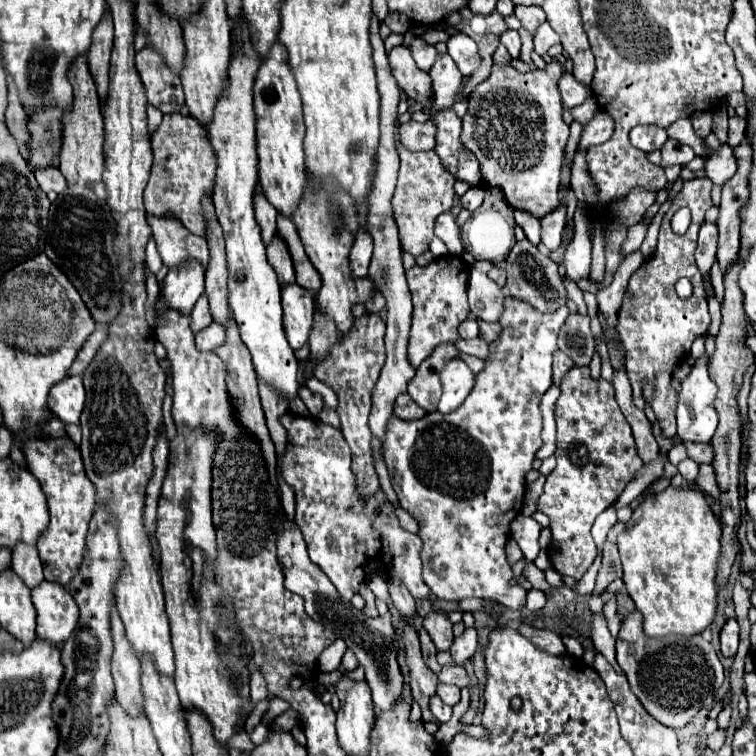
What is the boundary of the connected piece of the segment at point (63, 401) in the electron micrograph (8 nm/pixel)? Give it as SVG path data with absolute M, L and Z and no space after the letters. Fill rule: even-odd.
M67 377L51 389L47 405L63 421L79 425L79 417L85 405L85 389L81 377Z

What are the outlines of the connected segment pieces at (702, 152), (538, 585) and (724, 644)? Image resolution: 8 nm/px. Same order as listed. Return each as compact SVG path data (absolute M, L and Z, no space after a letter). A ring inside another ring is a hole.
M683 117L683 119L675 121L675 123L671 123L671 125L667 127L667 135L669 135L671 139L677 139L677 141L693 147L693 151L695 151L699 157L703 157L703 159L709 159L709 157L713 155L713 149L709 149L709 147L705 145L705 139L701 139L701 137L693 131L693 125L691 125L691 119L689 119L689 117Z
M525 561L523 577L531 583L531 587L533 587L533 589L541 589L541 591L545 591L545 593L549 591L549 583L545 581L545 573L543 573L543 571L539 571L539 569L535 567L535 563Z
M729 619L721 629L721 653L725 657L733 657L739 645L739 625L737 619Z

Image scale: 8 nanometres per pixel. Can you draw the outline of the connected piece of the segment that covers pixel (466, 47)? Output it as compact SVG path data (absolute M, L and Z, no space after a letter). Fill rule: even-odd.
M459 33L459 35L449 37L447 49L449 49L449 55L453 57L455 65L459 67L461 75L469 77L469 75L473 75L473 73L479 69L479 65L481 65L481 55L479 55L477 43L475 43L469 35Z

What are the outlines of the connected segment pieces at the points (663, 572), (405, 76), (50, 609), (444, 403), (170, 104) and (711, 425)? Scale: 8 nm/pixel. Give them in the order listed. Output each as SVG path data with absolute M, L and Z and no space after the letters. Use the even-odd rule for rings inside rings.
M671 489L647 497L617 537L623 563L623 581L637 611L643 615L647 637L691 637L703 633L717 615L717 567L721 559L721 525L699 489Z
M393 47L389 53L389 65L391 73L397 79L397 85L407 93L409 99L427 105L433 97L431 77L429 73L421 71L407 47Z
M43 581L31 591L37 609L37 637L61 647L77 627L79 609L65 587Z
M453 359L451 363L447 363L443 367L441 383L443 383L443 395L441 395L437 411L439 413L451 413L471 393L473 383L475 383L475 373L467 367L465 361Z
M145 47L135 55L135 67L143 81L147 103L157 107L163 114L179 112L185 103L181 79L171 75L171 71L159 63L159 55L155 55L151 47Z
M705 353L703 357L697 359L695 367L691 369L691 373L685 377L685 381L681 383L681 391L679 391L679 399L677 399L677 437L681 442L699 442L709 443L715 429L717 429L717 411L713 407L715 397L717 397L717 385L709 375L709 363L711 357Z

